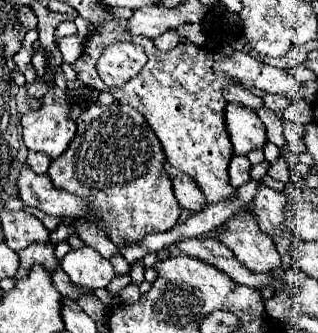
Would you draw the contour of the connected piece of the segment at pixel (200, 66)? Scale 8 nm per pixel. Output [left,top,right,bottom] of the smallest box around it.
[72,20,298,202]

